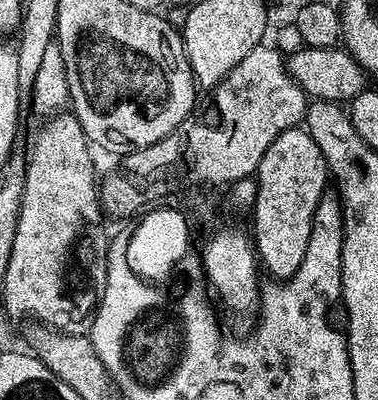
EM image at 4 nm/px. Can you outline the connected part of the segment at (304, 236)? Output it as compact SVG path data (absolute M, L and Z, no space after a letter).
M304 128L285 129L259 163L255 174L257 198L251 206L253 229L251 240L260 264L270 273L270 278L284 279L299 271L303 255L307 255L307 243L311 239L313 216L321 198L326 196L325 184L330 184L329 165L323 159L323 151Z

